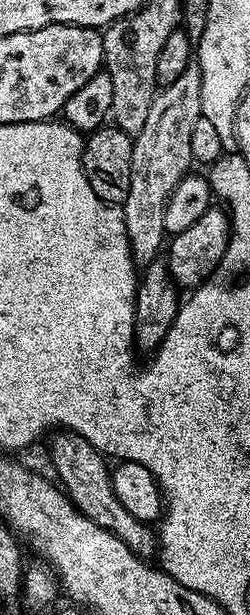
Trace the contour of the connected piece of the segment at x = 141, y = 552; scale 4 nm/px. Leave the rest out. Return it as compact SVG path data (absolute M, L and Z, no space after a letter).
M70 431L56 433L59 434L52 439L47 453L51 456L51 465L55 468L54 476L58 484L71 498L79 514L97 523L97 527L105 527L105 531L117 535L117 539L121 539L121 543L125 543L125 547L129 547L129 551L137 556L144 559L154 558L157 553L156 530L146 521L133 519L133 515L129 515L129 511L121 507L121 499L117 499L117 491L113 491L108 458L81 435Z

